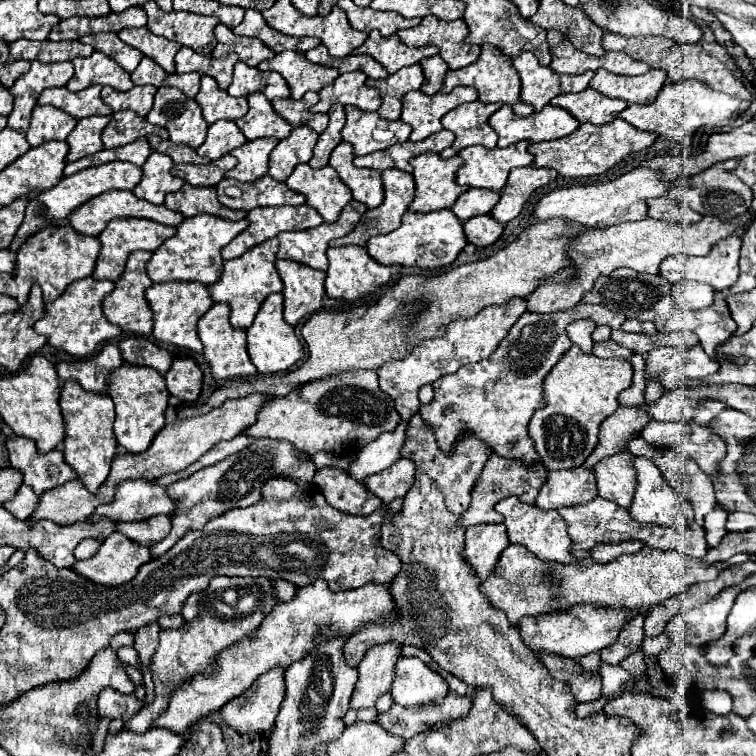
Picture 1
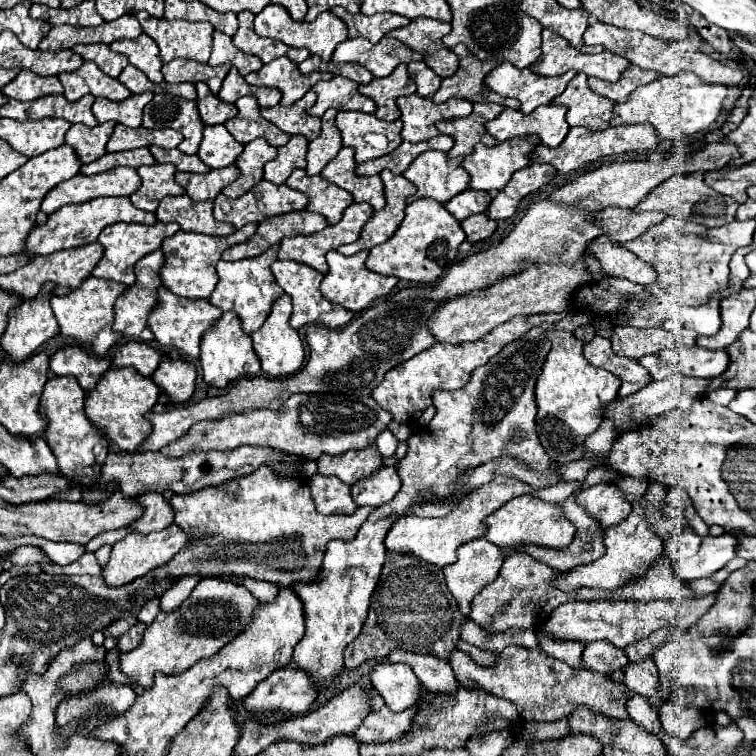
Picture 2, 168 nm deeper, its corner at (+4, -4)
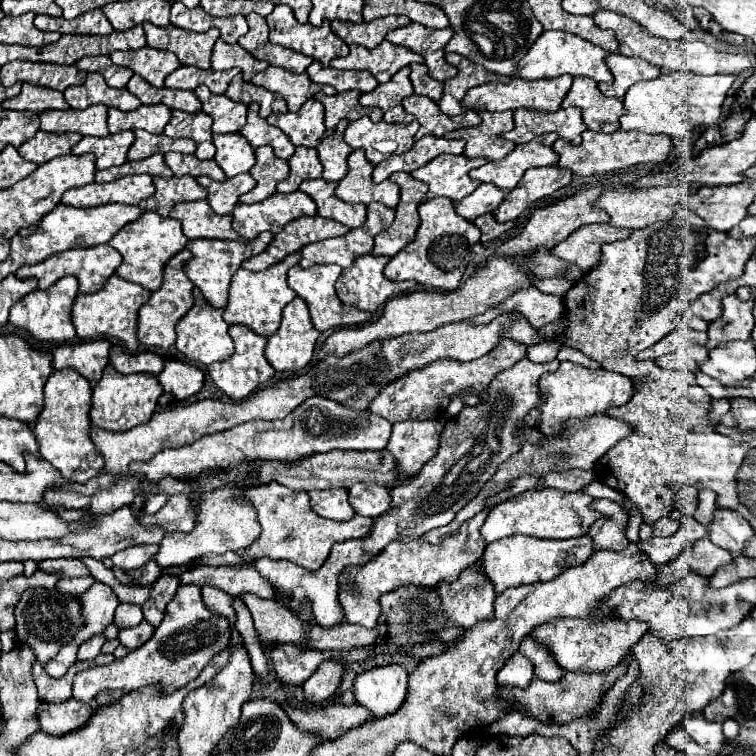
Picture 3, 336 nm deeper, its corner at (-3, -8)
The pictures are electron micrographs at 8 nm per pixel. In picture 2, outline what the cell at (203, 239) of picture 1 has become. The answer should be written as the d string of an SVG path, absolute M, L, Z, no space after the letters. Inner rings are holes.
M246 224L244 228L236 230L230 236L208 236L208 234L200 234L200 232L178 230L174 236L166 238L162 244L162 252L164 252L164 264L160 268L162 286L174 294L186 296L186 298L210 298L212 290L218 284L216 262L220 260L222 252L226 248L230 248L232 244L248 240L254 232L256 232L256 224Z

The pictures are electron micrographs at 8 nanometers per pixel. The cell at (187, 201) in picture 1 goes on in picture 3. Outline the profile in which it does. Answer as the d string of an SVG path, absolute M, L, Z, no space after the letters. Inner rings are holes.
M207 200L181 202L175 206L175 210L169 216L177 218L183 224L183 234L189 240L199 240L199 238L245 240L243 236L235 234L233 226L231 226L233 218L215 214L213 208L207 206Z

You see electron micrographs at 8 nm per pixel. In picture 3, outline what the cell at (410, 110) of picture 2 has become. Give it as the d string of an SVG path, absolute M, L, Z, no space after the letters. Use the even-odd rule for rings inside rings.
M409 96L403 100L403 108L415 116L415 120L421 124L419 132L415 134L415 140L423 138L425 134L435 134L435 136L443 136L449 130L459 130L465 126L477 126L481 124L481 116L473 110L463 112L455 118L445 116L439 106L429 100L427 96Z

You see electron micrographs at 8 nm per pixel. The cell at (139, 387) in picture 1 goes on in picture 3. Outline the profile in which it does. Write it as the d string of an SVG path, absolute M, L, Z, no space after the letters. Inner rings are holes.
M111 364L105 368L101 380L93 388L93 400L91 400L91 410L89 418L93 426L103 428L103 430L113 430L113 432L125 432L131 430L139 424L145 424L157 406L159 396L163 394L163 388L159 380L151 374L119 374Z

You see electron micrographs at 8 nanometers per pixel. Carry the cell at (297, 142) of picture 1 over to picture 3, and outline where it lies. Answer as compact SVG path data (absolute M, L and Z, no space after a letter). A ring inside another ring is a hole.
M299 146L295 150L295 154L289 158L289 166L291 166L289 178L283 180L281 184L277 184L277 192L281 192L281 194L291 194L291 192L299 190L299 184L303 180L321 178L321 174L323 174L323 166L321 166L321 160L317 158L315 148Z

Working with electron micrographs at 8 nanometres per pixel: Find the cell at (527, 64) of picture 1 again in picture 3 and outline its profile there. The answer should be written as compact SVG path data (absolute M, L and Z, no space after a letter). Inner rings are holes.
M559 76L559 78L551 78L551 80L521 80L521 78L513 78L509 84L501 84L501 82L489 82L489 84L481 84L471 88L471 92L467 92L467 96L463 98L463 108L467 110L477 110L479 108L487 108L491 112L503 112L503 110L517 110L517 108L533 108L533 110L541 110L541 112L555 112L561 108L561 102L565 98L565 94L571 88L573 78L571 76Z

